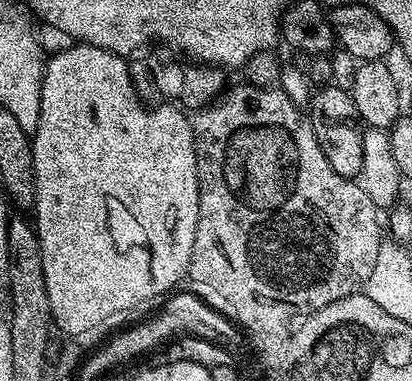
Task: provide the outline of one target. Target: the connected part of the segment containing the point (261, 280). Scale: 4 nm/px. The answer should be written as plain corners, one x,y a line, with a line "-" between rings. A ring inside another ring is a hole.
241,84
230,90
219,100
197,109
190,118
192,134
196,137
196,163
200,189
198,216
200,219
196,225
192,262
188,265
186,280
192,284
191,291
205,305
223,315
229,323
237,322
248,333
253,351
257,355
272,354
272,350
280,350
280,346
288,346
289,340
292,339
292,331
305,322
311,314
326,308
326,304
332,304
334,300
342,300
346,296
357,293
367,283
370,268
374,268
378,260
378,248
382,241
382,235
380,235
382,214
374,204
374,200
366,196
359,181
338,176
338,172
330,168
330,160
326,160
326,152
322,152
318,144
318,136
314,136
312,123
308,121
305,111
294,105
290,96
286,96
286,92
270,86
247,84

